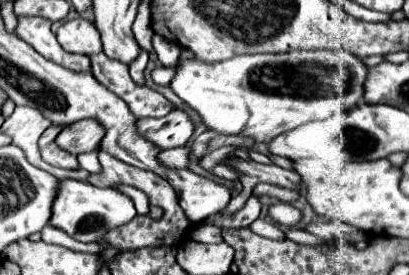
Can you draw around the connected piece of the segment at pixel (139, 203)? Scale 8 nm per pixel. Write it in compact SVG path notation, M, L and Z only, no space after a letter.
M120 186L117 187L122 193L126 194L129 196L133 203L134 206L137 210L137 214L139 215L145 215L149 212L149 201L146 195L142 192L139 191L138 189L135 189L134 187L131 186Z

